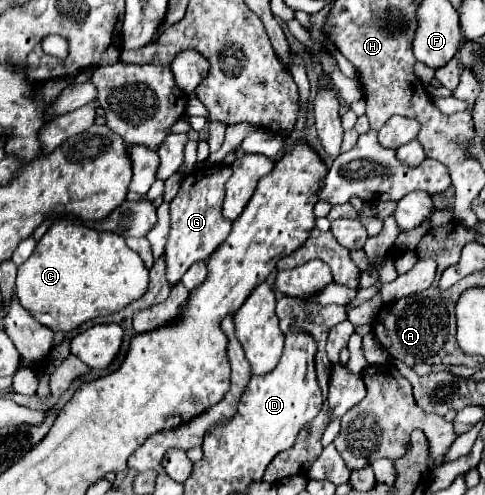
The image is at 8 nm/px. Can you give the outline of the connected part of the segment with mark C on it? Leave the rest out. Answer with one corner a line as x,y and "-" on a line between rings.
63,215
53,221
47,233
37,243
33,255
17,271
17,297
25,309
37,317
43,325
49,325
53,331
71,331
81,323
115,313
135,301
145,293
149,283
149,271
145,269
141,257
125,245
125,239
113,231
95,231
87,229
77,217

